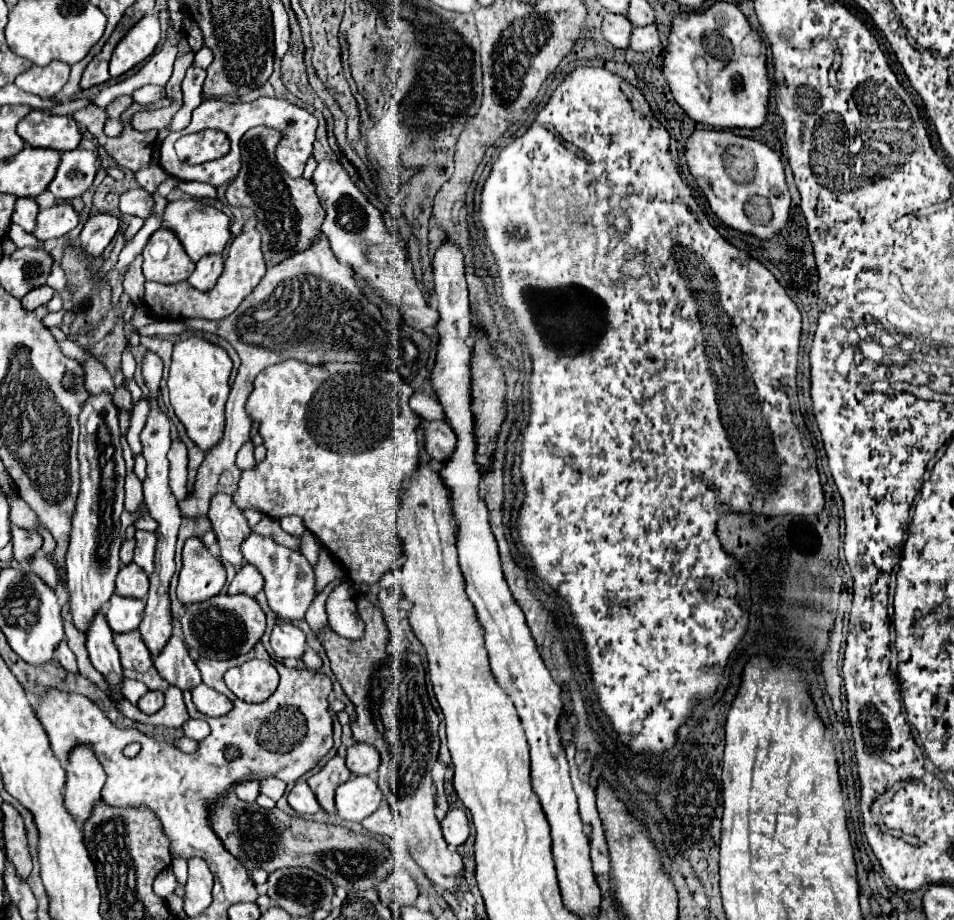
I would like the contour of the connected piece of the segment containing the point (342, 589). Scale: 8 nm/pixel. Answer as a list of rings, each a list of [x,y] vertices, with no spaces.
[[[343,582],[337,586],[327,600],[327,616],[331,630],[347,640],[359,640],[363,636],[363,624],[355,606],[355,592]]]

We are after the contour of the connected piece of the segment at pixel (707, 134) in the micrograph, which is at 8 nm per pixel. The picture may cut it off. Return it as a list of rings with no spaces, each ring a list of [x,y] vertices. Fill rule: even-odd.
[[[697,130],[697,132],[693,132],[691,134],[691,138],[687,140],[687,150],[685,150],[685,158],[687,158],[687,164],[689,164],[689,172],[693,174],[693,178],[697,180],[697,184],[699,184],[699,188],[705,192],[705,196],[707,196],[707,200],[709,200],[709,206],[711,206],[711,210],[713,210],[713,214],[725,224],[725,226],[729,226],[729,228],[733,228],[733,230],[737,230],[737,232],[741,232],[741,234],[751,234],[751,236],[755,236],[755,238],[759,238],[759,240],[771,240],[773,236],[777,236],[785,226],[787,226],[787,220],[789,220],[789,214],[791,214],[791,194],[789,194],[789,188],[787,188],[787,182],[785,182],[785,172],[783,172],[783,164],[781,164],[781,158],[771,150],[771,148],[767,148],[763,142],[757,142],[757,140],[753,140],[753,138],[741,138],[741,136],[735,136],[733,132],[729,132],[729,130]],[[741,174],[753,174],[753,178],[751,178],[751,182],[745,182],[745,178],[741,176]],[[751,196],[765,196],[767,200],[769,200],[769,204],[771,204],[771,208],[773,208],[773,220],[767,224],[767,226],[755,226],[755,224],[751,224],[751,220],[745,216],[745,212],[743,212],[743,206],[745,206],[745,202],[751,198]]]

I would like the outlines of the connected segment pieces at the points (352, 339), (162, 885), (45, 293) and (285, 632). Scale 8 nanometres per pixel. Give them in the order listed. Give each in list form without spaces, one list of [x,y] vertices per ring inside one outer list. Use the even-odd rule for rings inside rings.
[[[319,232],[317,240],[313,240],[307,250],[269,268],[261,286],[257,286],[233,314],[217,322],[185,320],[185,326],[189,330],[203,330],[225,338],[237,350],[241,366],[227,400],[225,436],[205,454],[195,478],[193,494],[177,502],[183,518],[205,516],[213,494],[233,494],[233,488],[237,488],[241,470],[235,466],[235,454],[249,440],[253,424],[245,410],[245,402],[253,390],[253,380],[261,370],[289,358],[317,366],[327,362],[357,362],[371,368],[397,370],[401,364],[411,364],[417,358],[417,346],[409,338],[403,338],[399,326],[393,328],[393,324],[381,316],[379,308],[365,298],[355,284],[353,270],[349,264],[335,258],[323,232]]]
[[[171,866],[165,868],[165,870],[155,878],[155,884],[153,884],[155,894],[161,896],[161,898],[167,898],[167,896],[169,896],[171,892],[175,892],[177,888],[179,888],[179,884],[177,884],[177,880],[175,880],[175,874],[173,874]]]
[[[41,286],[39,290],[29,292],[29,294],[21,300],[21,304],[23,304],[23,308],[25,308],[25,310],[35,310],[37,306],[47,304],[47,302],[53,298],[53,294],[55,294],[55,290],[53,290],[53,288],[49,288],[49,286]]]
[[[279,622],[271,632],[271,648],[279,660],[301,658],[305,652],[305,634],[295,624]]]

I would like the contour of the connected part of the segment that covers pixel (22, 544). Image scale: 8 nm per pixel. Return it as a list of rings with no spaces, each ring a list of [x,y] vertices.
[[[11,526],[11,544],[13,544],[15,560],[25,570],[29,570],[29,560],[41,548],[43,538],[35,530],[25,530],[25,528],[19,528],[19,526]]]

